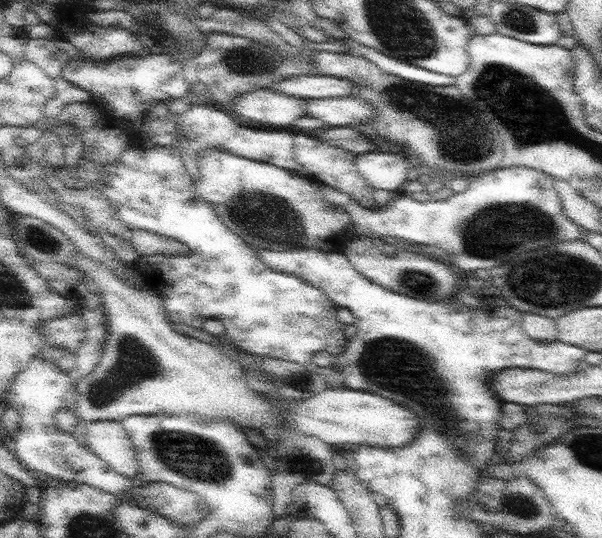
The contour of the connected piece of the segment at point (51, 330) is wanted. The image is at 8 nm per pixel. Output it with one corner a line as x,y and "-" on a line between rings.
82,314
59,316
45,321
42,333
49,345
76,353
85,341
85,320

